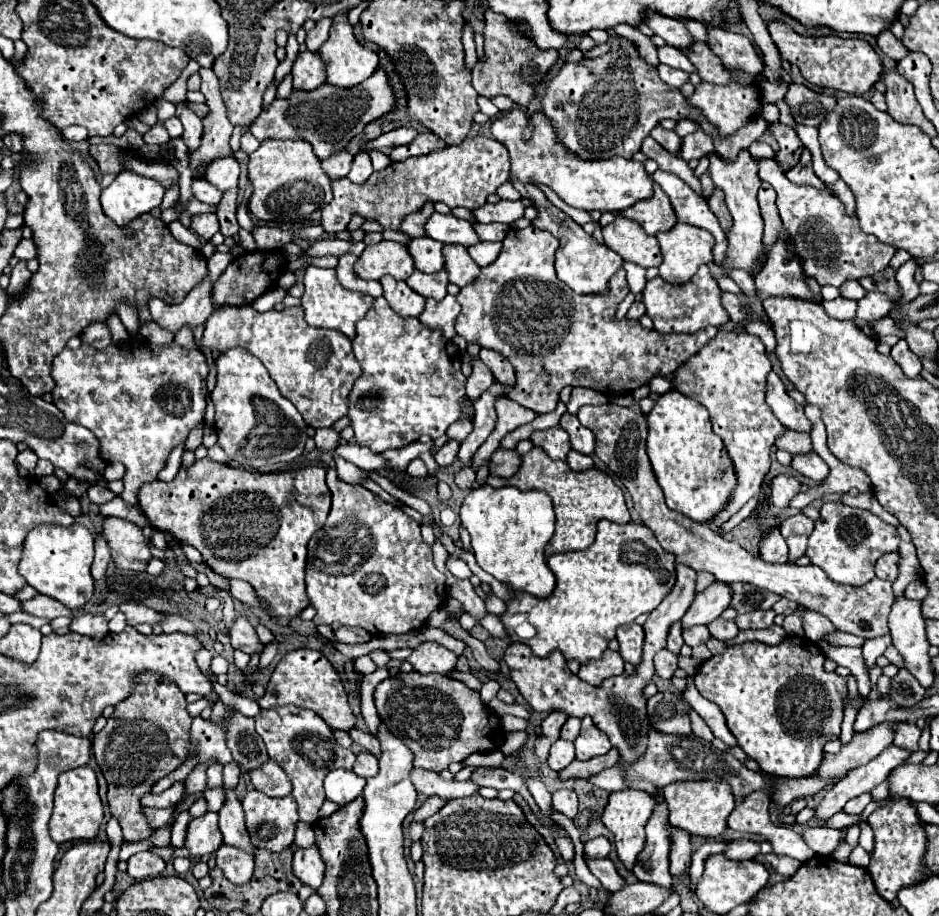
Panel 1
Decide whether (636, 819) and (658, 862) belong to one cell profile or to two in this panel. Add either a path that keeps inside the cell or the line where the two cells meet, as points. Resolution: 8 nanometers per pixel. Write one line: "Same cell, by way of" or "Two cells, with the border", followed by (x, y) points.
Two cells, with the border (632, 871), (640, 852), (644, 849), (646, 839), (645, 827), (654, 811), (656, 800)

